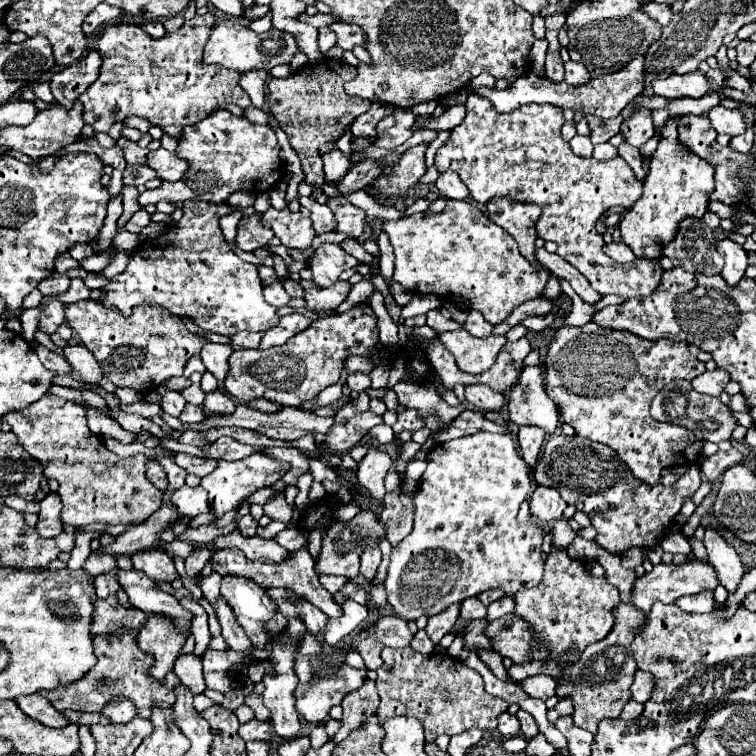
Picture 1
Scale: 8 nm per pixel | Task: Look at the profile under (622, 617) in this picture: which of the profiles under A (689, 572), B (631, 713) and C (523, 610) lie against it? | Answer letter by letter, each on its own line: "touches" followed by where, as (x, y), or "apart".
A: touches (641, 612)
B: touches (623, 707)
C: touches (598, 640)

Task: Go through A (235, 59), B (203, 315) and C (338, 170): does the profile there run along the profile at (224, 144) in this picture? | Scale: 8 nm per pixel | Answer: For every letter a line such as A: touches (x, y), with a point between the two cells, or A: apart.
A: apart
B: touches (205, 201)
C: apart

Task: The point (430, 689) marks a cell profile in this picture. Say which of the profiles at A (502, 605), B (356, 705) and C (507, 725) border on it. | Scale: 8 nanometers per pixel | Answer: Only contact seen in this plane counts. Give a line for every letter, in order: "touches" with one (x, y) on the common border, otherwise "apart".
A: apart
B: touches (379, 697)
C: touches (497, 719)

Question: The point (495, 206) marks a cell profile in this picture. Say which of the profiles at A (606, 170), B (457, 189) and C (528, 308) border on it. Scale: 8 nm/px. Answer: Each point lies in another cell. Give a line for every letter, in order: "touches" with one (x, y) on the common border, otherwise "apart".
A: touches (521, 202)
B: apart
C: apart

